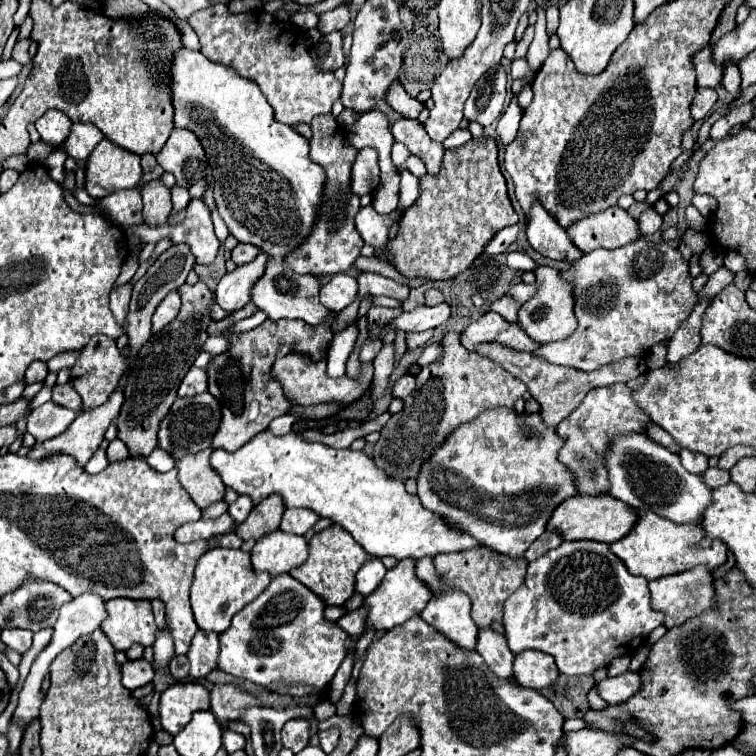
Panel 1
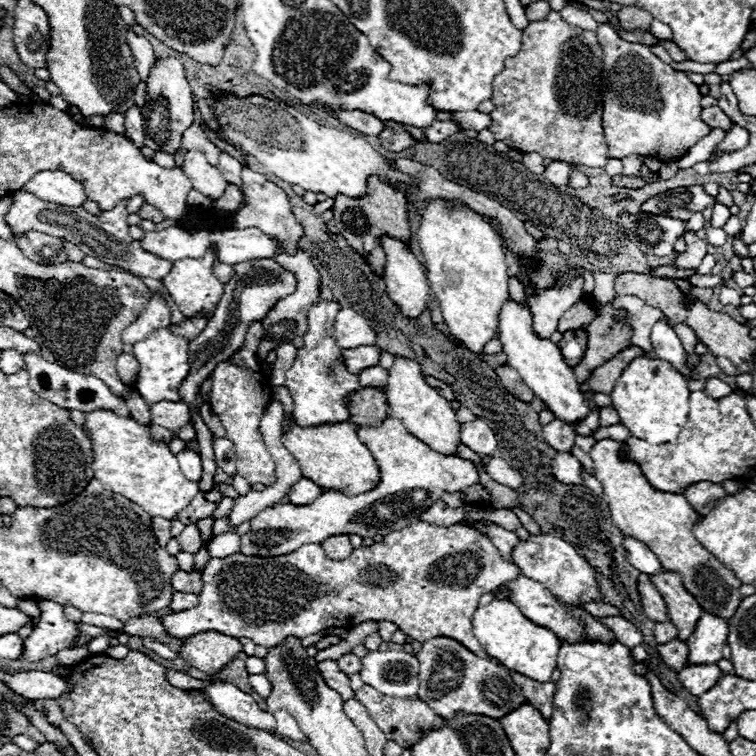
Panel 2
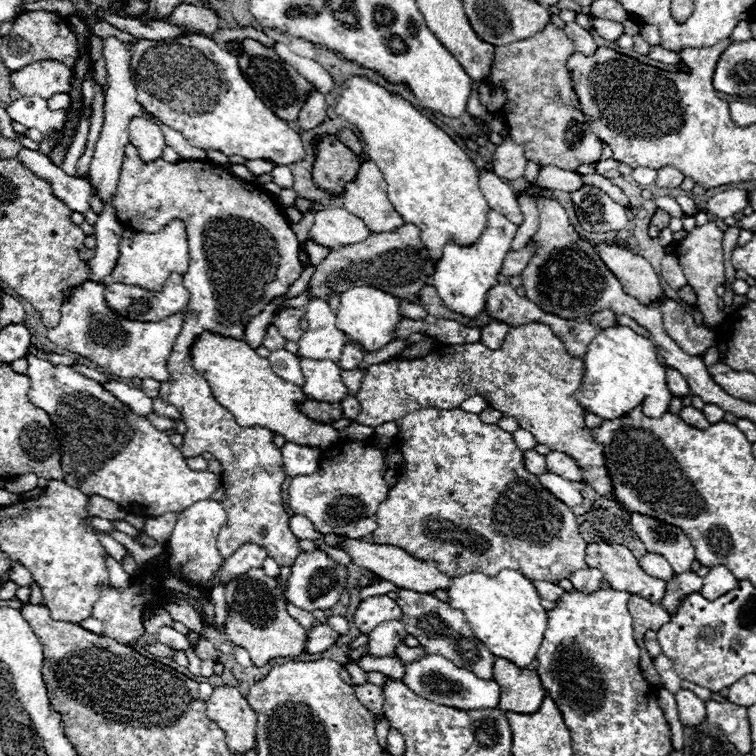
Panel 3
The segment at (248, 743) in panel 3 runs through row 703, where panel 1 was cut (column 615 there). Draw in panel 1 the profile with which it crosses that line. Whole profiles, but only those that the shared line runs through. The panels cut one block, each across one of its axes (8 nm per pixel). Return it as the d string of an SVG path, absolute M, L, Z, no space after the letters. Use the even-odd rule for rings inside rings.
M618 206L576 220L566 232L574 246L584 254L596 248L618 248L640 236L636 220Z

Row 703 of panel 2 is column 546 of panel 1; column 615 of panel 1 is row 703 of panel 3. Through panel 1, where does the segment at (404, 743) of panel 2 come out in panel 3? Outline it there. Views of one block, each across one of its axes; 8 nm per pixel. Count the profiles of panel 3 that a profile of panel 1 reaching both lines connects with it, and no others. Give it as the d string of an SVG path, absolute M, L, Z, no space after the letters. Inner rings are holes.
M360 684L360 686L354 686L356 688L356 696L358 700L376 716L382 716L382 706L384 706L384 692L382 688L374 686L374 684Z

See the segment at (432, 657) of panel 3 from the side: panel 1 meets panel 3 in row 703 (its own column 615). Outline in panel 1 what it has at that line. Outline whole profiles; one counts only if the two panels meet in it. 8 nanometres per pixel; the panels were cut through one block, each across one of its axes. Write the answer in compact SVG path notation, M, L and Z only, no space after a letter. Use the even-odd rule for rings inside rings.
M632 432L632 434L616 436L608 444L608 452L604 452L604 456L606 456L606 470L610 482L608 494L626 502L628 506L640 510L652 510L658 516L670 518L672 522L678 524L684 522L694 524L702 518L702 512L710 504L712 490L708 490L702 478L684 470L678 454L660 446L646 434Z

